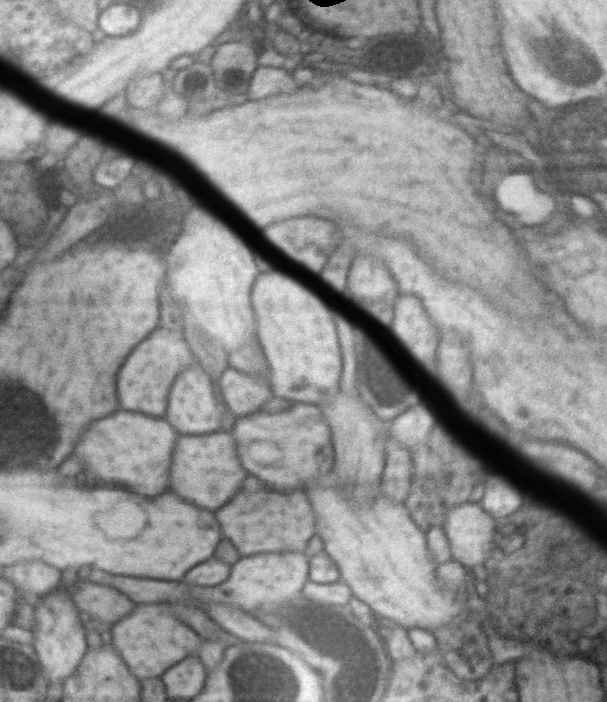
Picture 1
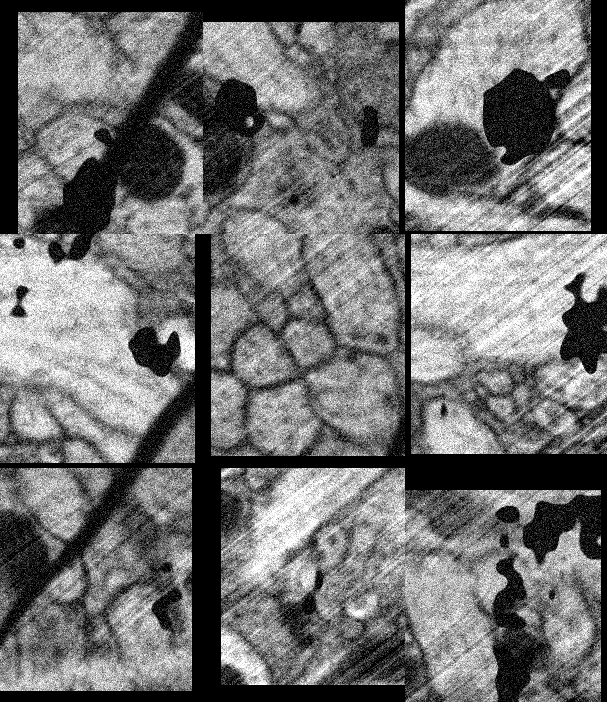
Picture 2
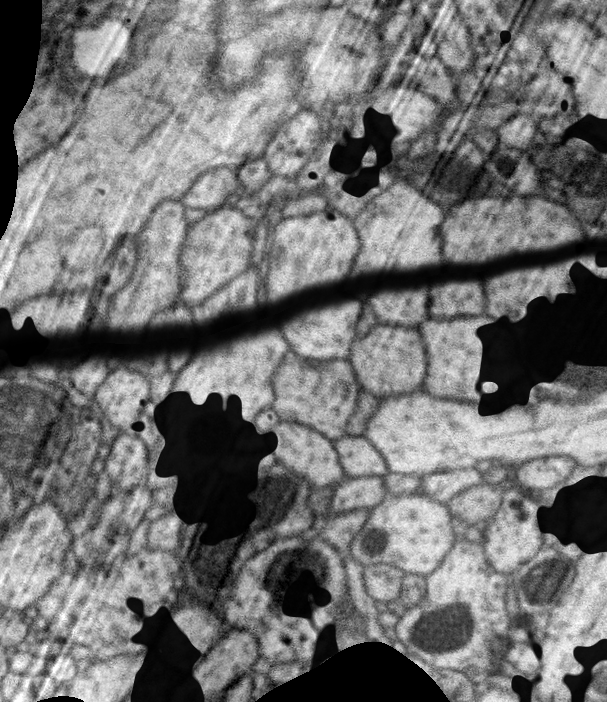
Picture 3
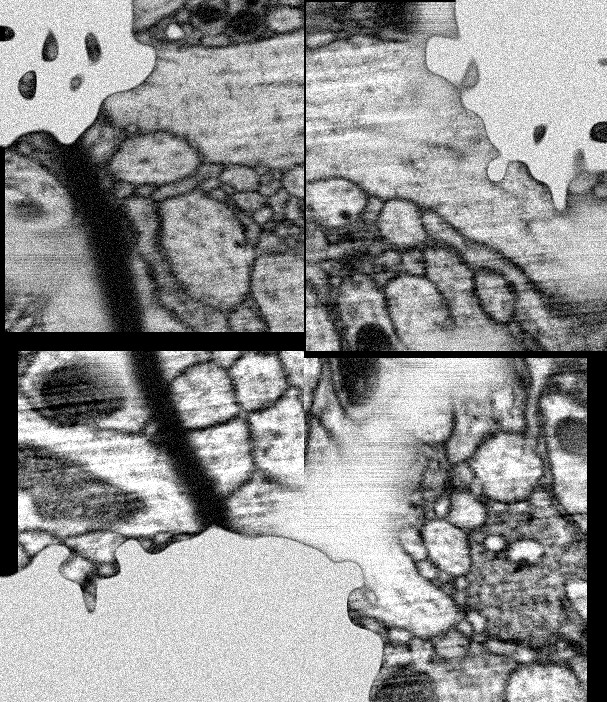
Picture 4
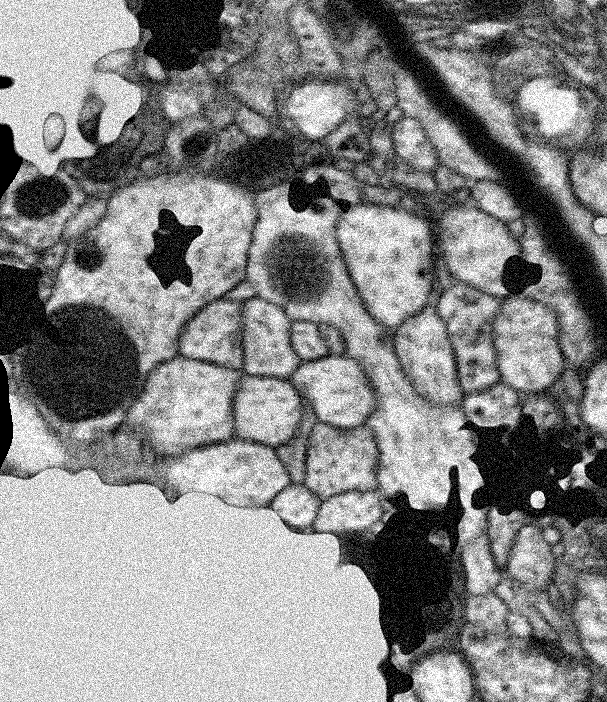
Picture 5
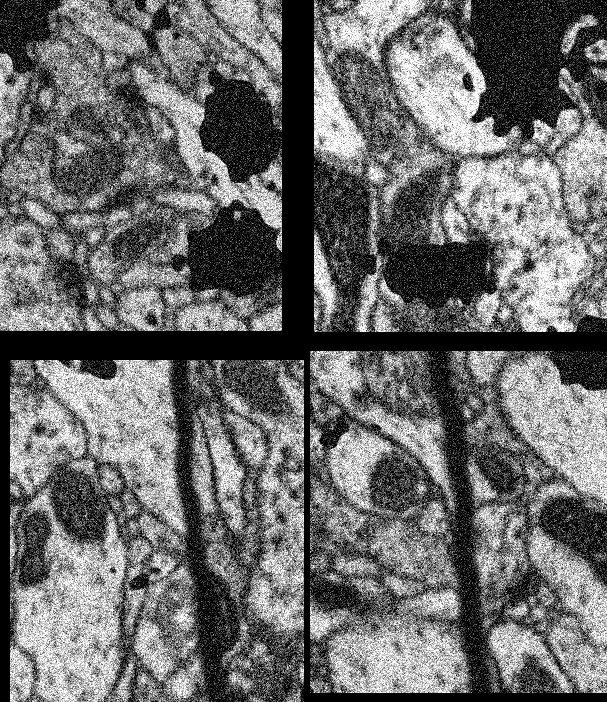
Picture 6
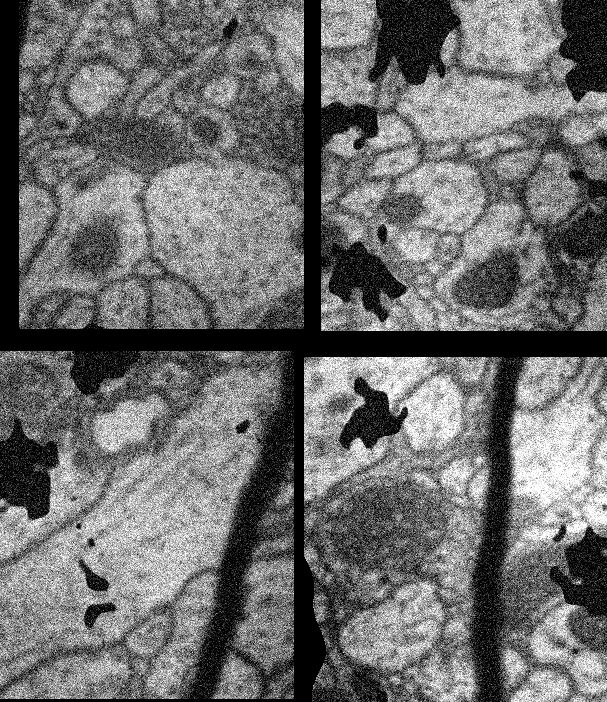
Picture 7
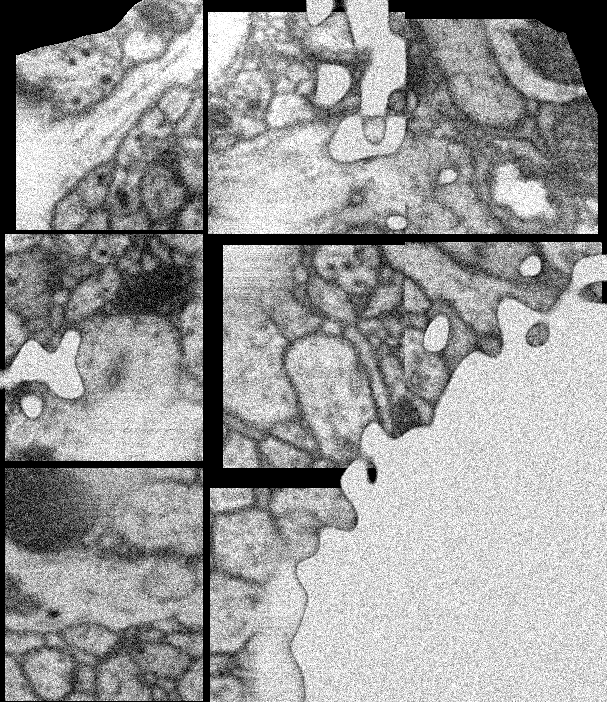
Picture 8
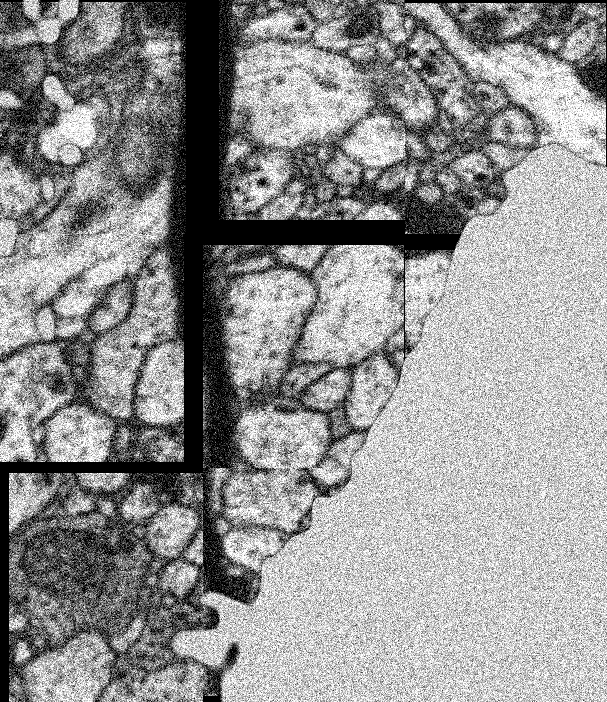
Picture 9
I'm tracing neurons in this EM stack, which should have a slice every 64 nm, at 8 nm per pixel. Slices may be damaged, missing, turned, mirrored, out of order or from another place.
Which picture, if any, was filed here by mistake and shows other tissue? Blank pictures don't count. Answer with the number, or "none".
6

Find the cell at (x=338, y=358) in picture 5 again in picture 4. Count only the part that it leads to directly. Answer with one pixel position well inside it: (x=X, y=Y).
(x=301, y=438)

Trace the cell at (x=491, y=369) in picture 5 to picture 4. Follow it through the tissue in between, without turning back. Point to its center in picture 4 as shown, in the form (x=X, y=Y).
(x=367, y=380)

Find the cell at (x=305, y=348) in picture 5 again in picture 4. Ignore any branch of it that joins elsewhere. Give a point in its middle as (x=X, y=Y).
(x=262, y=382)

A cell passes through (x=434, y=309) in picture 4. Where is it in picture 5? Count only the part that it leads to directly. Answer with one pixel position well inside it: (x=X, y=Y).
(x=473, y=245)

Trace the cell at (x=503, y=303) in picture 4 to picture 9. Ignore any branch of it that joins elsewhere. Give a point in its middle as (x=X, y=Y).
(x=114, y=306)

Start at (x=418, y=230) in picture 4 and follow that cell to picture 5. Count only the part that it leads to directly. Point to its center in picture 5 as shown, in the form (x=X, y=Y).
(x=494, y=198)

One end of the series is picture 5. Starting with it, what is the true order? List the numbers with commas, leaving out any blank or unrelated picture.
5, 7, 3, 9, 8, 1, 2, 4

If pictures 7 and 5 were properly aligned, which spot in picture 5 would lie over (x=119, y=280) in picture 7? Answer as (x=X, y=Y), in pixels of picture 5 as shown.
(x=273, y=302)

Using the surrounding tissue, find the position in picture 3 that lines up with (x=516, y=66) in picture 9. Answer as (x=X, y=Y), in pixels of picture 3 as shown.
(x=559, y=34)

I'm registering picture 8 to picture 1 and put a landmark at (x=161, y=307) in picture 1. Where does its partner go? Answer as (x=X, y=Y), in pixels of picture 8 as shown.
(x=178, y=372)

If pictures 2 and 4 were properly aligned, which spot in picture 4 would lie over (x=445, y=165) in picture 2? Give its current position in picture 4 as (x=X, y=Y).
(x=79, y=397)

